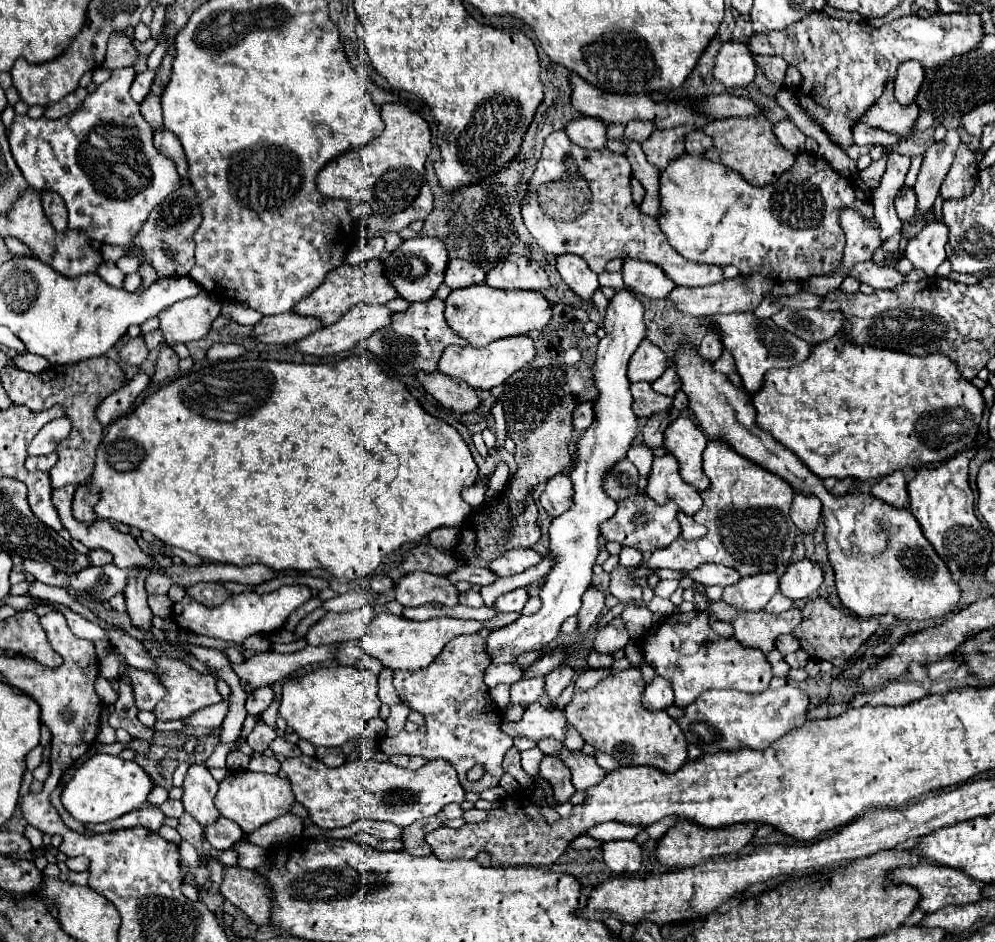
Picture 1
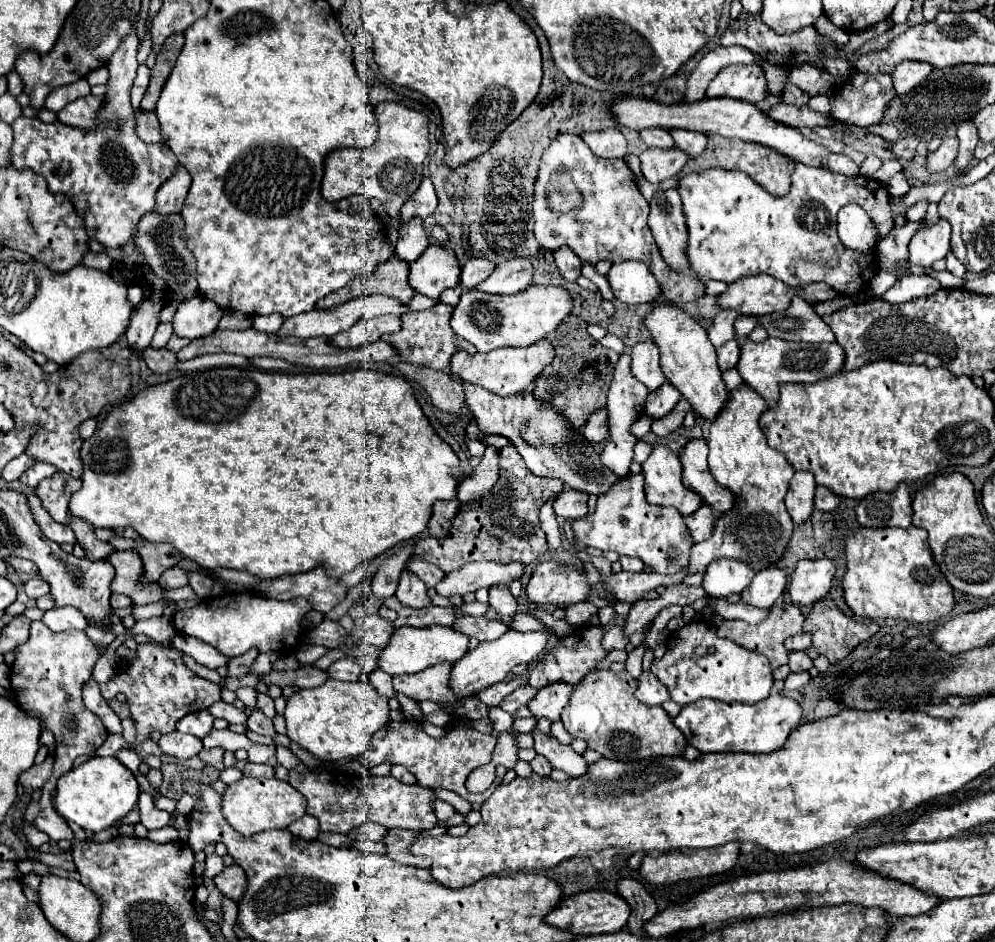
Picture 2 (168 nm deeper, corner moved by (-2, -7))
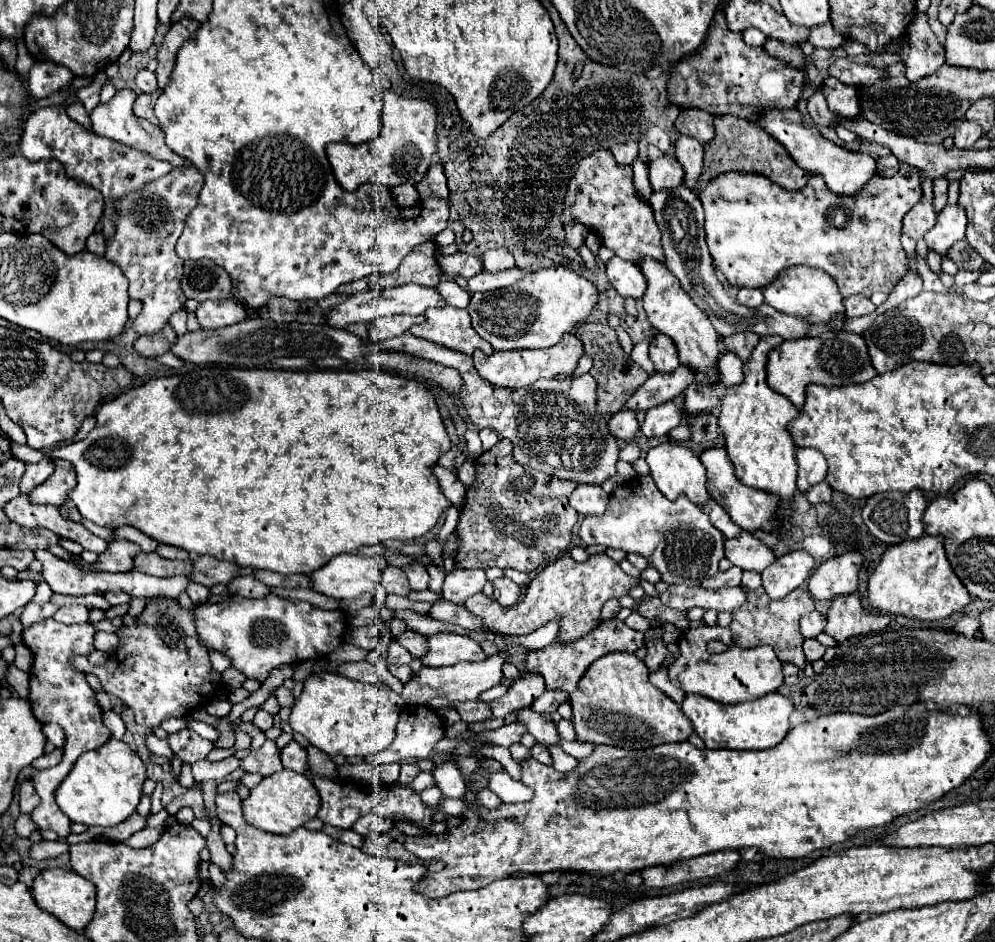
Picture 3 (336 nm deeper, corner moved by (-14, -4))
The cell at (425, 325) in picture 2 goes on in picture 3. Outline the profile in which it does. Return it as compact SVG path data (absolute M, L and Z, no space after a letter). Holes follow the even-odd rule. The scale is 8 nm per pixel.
M432 308L424 312L424 318L426 322L412 326L412 330L408 332L428 342L446 346L450 350L458 350L462 354L472 354L476 348L480 348L484 354L494 352L492 346L486 340L482 340L470 326L470 316L466 308Z

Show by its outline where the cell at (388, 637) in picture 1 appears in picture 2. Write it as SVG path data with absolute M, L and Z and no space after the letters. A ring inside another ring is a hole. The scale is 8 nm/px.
M442 625L424 627L424 629L400 627L394 631L388 647L380 651L378 665L392 677L402 675L402 673L420 673L422 669L438 665L442 661L454 663L454 661L462 659L466 655L466 651L468 651L468 637L464 637L462 633L456 633L452 627L442 627Z

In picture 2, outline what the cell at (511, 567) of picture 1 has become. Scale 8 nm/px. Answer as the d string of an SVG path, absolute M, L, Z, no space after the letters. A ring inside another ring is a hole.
M478 561L478 563L466 563L460 569L450 571L444 575L444 579L436 585L436 593L442 597L454 597L454 595L474 595L480 587L490 585L502 585L508 583L512 577L522 575L524 565L518 563L512 565L496 565L494 561Z

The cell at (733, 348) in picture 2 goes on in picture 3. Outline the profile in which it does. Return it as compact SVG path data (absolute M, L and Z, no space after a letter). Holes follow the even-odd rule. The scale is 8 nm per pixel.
M742 332L742 334L732 334L732 336L726 336L722 342L724 342L724 348L726 350L732 350L742 362L746 362L750 356L752 356L752 350L756 348L756 342L758 342L758 334L752 334L752 332Z

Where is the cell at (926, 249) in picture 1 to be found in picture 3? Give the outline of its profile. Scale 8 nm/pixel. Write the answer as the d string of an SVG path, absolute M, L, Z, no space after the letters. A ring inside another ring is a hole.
M954 204L954 206L946 206L938 214L938 222L924 236L924 242L928 244L928 248L932 252L942 256L942 254L948 254L948 250L952 248L954 242L964 238L964 232L966 232L966 214L964 214L964 208Z

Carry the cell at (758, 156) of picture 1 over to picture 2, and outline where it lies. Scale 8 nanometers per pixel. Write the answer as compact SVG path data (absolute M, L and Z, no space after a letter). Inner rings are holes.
M708 135L708 147L698 157L688 159L678 175L674 175L672 179L662 181L658 187L662 191L670 189L670 187L678 187L680 179L686 177L688 173L696 173L696 171L704 171L704 169L712 169L712 167L744 171L772 195L786 195L790 191L790 177L794 173L794 161L780 155L780 153L776 153L774 149L768 149L760 143L746 143L746 141L740 141L740 139L726 139L722 135Z

